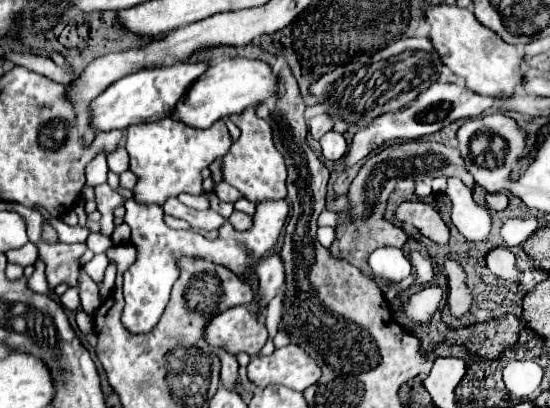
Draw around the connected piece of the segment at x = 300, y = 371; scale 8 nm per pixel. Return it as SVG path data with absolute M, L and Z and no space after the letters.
M296 343L276 349L268 357L252 357L248 365L248 379L258 387L280 383L294 391L304 391L322 375L320 365Z

